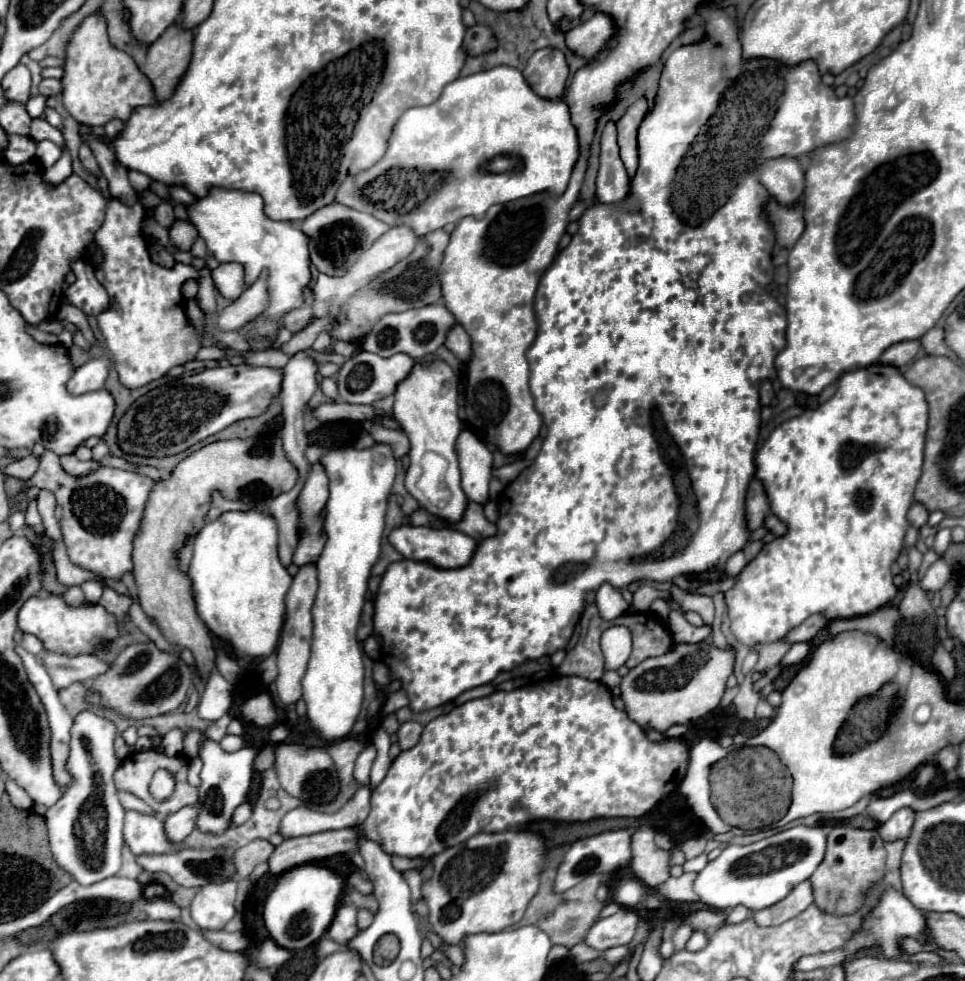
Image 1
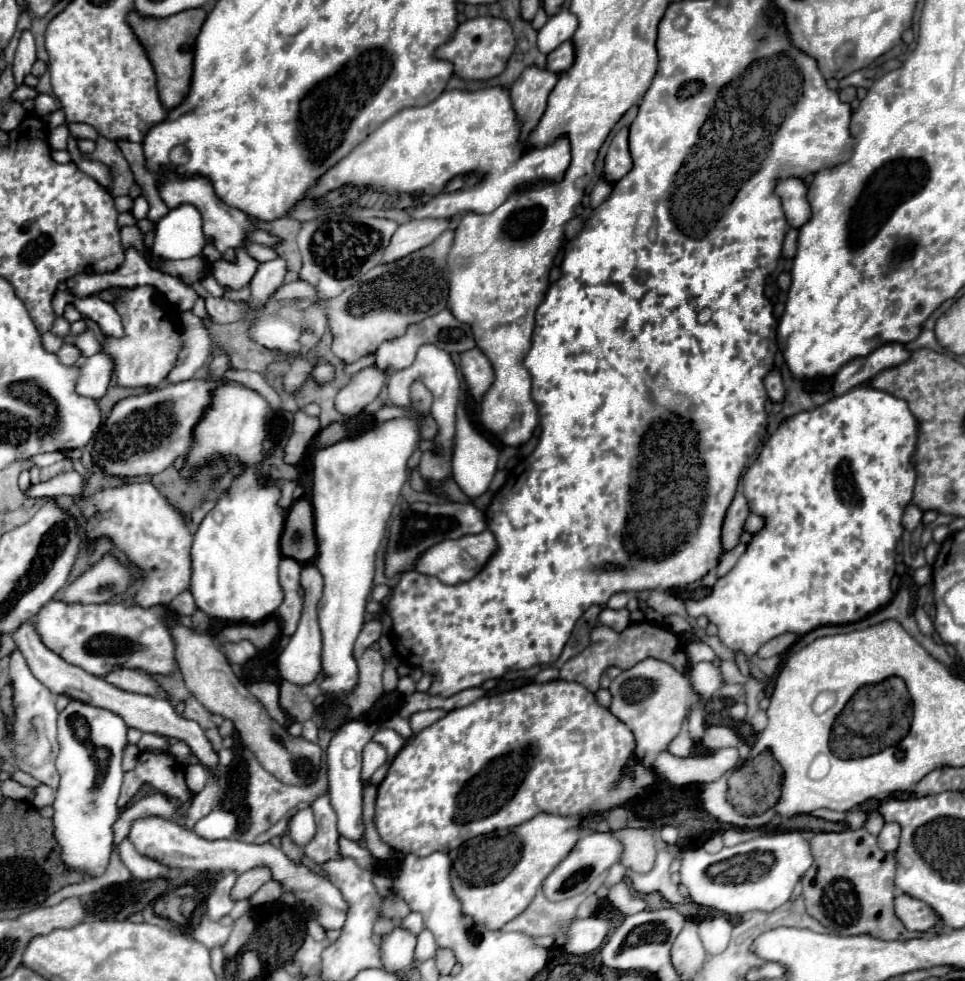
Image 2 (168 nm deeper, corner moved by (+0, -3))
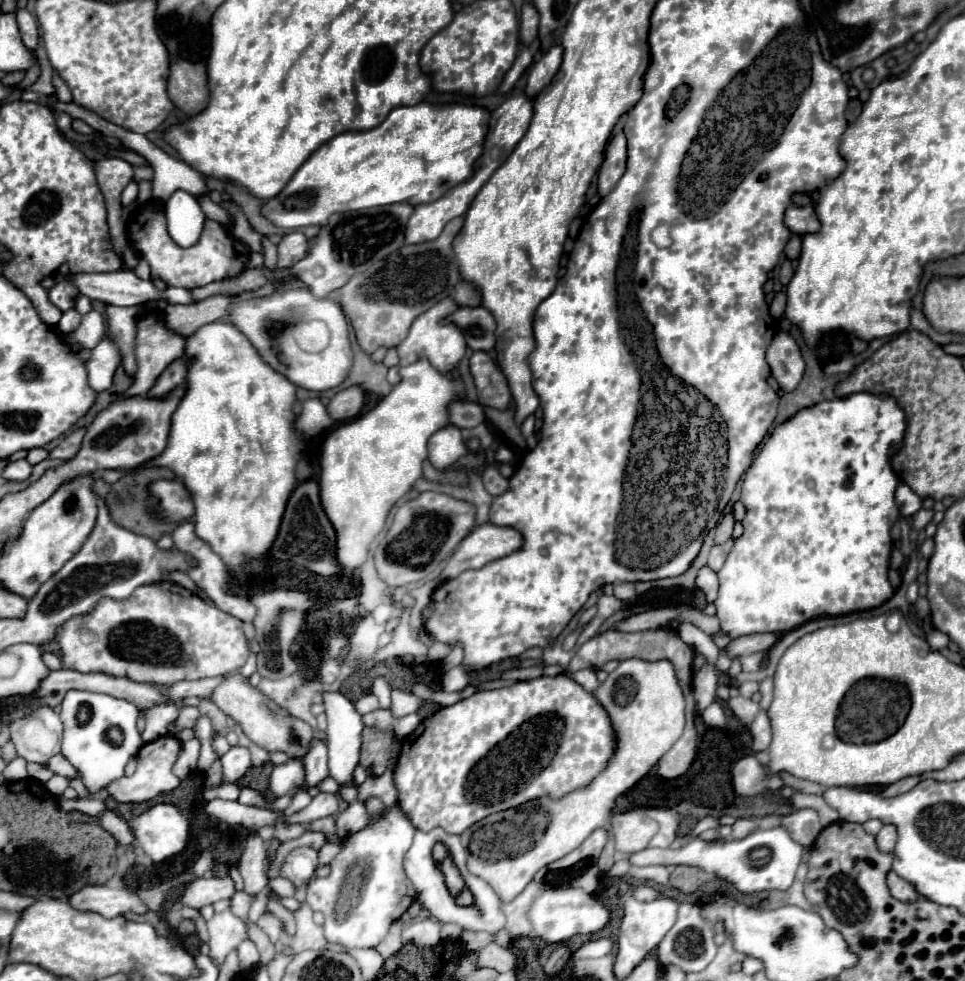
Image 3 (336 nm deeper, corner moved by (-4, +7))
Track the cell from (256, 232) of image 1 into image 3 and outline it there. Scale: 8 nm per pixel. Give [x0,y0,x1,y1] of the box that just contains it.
[49,96,209,204]

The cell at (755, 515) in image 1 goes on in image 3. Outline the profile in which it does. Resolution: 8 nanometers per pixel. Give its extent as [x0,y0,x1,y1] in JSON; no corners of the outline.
[715,510,735,544]

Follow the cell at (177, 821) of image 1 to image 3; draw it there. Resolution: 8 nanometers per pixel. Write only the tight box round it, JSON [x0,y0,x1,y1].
[221,746,251,784]

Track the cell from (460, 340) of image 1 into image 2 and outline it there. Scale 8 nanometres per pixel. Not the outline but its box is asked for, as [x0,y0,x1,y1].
[461,348,493,402]

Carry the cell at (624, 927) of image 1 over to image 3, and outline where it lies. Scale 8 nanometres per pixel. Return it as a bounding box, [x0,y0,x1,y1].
[529,888,611,942]

